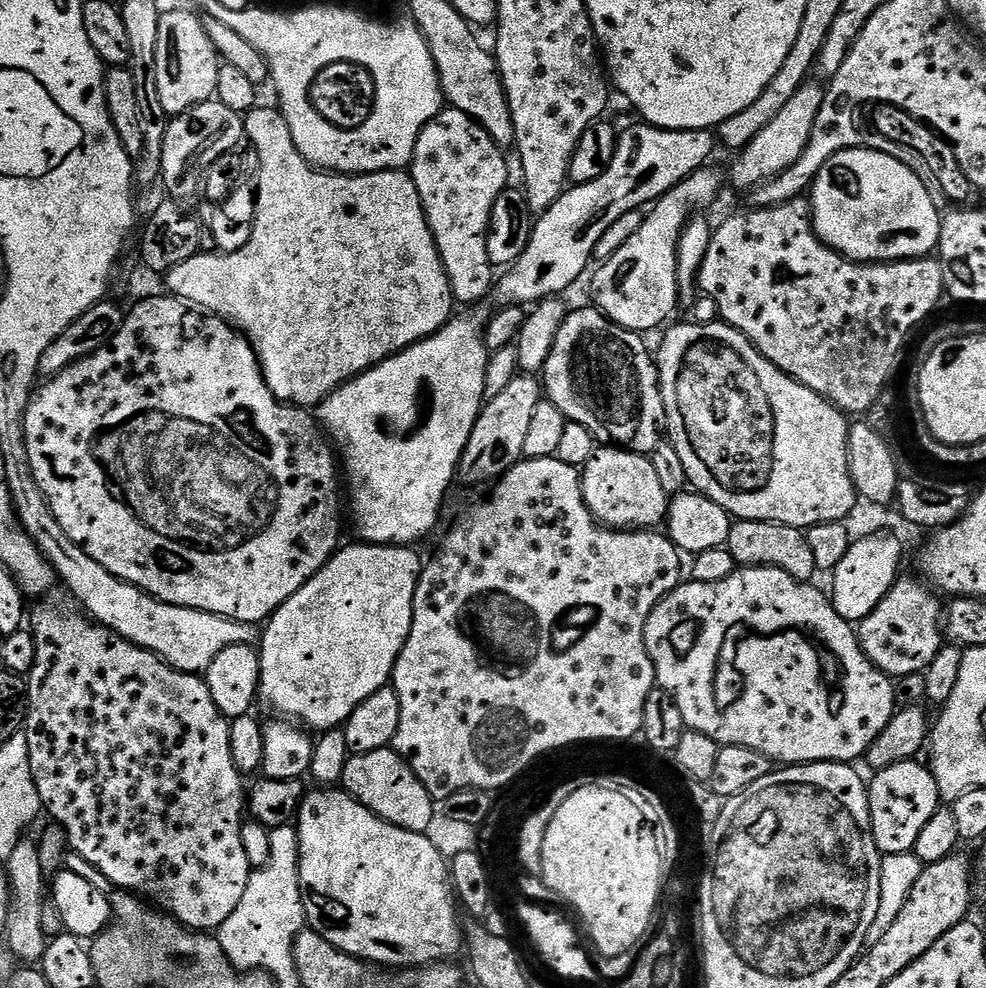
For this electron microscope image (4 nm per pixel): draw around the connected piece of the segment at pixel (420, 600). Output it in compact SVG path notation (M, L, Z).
M547 456L537 460L521 459L520 463L495 481L496 489L493 490L492 497L485 504L476 504L469 512L464 512L457 518L456 525L452 528L452 533L441 542L440 549L436 552L436 557L429 564L427 561L420 569L420 575L416 578L416 589L414 590L410 634L406 638L406 646L402 646L402 654L398 654L398 662L392 671L390 684L398 694L398 706L400 707L398 734L394 741L394 751L407 762L410 770L418 778L418 782L422 782L422 786L426 786L426 790L432 795L433 801L442 802L446 798L450 798L450 794L458 794L467 788L480 788L483 792L495 793L497 791L496 788L506 787L515 776L527 773L529 771L528 760L531 760L532 756L535 756L538 752L542 752L546 748L552 748L552 745L564 744L564 741L577 739L581 742L584 741L585 737L590 736L626 736L634 732L637 725L641 724L641 717L646 710L646 698L650 698L650 694L657 687L656 671L652 665L650 654L644 645L646 622L654 609L664 601L664 597L680 587L682 583L682 577L680 577L682 553L668 539L667 535L660 530L613 530L605 528L603 524L600 524L592 517L592 511L584 505L584 491L580 485L580 477L581 473L577 469L571 468L566 462L557 460L555 456Z

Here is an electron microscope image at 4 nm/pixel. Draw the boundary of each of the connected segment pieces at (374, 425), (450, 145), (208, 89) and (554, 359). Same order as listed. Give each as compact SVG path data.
M480 310L469 311L469 316L457 315L434 335L403 348L397 356L386 358L334 389L318 405L319 423L342 461L343 475L348 475L346 496L352 499L352 516L360 535L357 537L365 544L415 545L415 540L422 539L440 516L444 495L456 480L466 442L485 403L490 349L484 342L484 333L490 316L476 311Z
M448 106L441 110L438 115L431 120L422 130L422 134L416 143L416 149L412 155L412 162L410 165L410 175L414 186L420 195L420 201L424 207L424 213L428 219L428 225L432 231L432 237L436 243L436 248L440 251L440 260L444 264L444 269L448 275L450 282L450 290L452 291L452 299L457 305L472 304L468 306L476 306L479 300L484 299L488 292L489 294L494 288L494 276L492 280L492 272L494 273L494 266L490 262L490 254L486 254L486 238L484 235L488 232L488 223L490 222L490 214L494 210L494 202L498 202L498 194L502 194L504 189L509 187L510 180L508 180L508 164L504 161L505 153L502 151L500 145L495 144L490 138L490 134L486 134L486 130L477 120L471 120L462 110Z
M184 8L165 11L158 22L158 99L170 118L213 99L218 86L220 55L206 34L203 19L192 12Z
M587 306L569 311L562 322L562 330L558 330L558 338L554 338L554 348L550 350L550 358L546 358L542 373L542 388L546 398L562 410L564 417L573 424L586 426L595 438L597 445L615 446L640 456L648 456L662 442L661 427L664 418L664 403L660 393L660 374L656 370L653 353L648 353L644 345L645 337L638 332L628 332L613 320L607 320L600 309Z

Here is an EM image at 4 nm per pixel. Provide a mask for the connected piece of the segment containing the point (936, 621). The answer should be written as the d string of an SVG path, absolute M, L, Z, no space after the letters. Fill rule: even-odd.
M897 579L886 598L882 598L876 609L858 624L860 649L864 651L865 658L889 678L919 677L930 662L934 662L942 647L942 604L940 608L935 591L916 580Z

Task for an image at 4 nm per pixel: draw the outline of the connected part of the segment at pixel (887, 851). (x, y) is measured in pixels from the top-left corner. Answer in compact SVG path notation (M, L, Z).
M916 760L898 762L889 768L879 769L876 776L867 785L868 805L870 806L870 818L872 819L872 837L878 846L881 857L911 852L914 842L918 842L918 834L922 834L922 826L934 818L936 812L941 811L942 797L940 787L934 778L931 767L920 765Z

